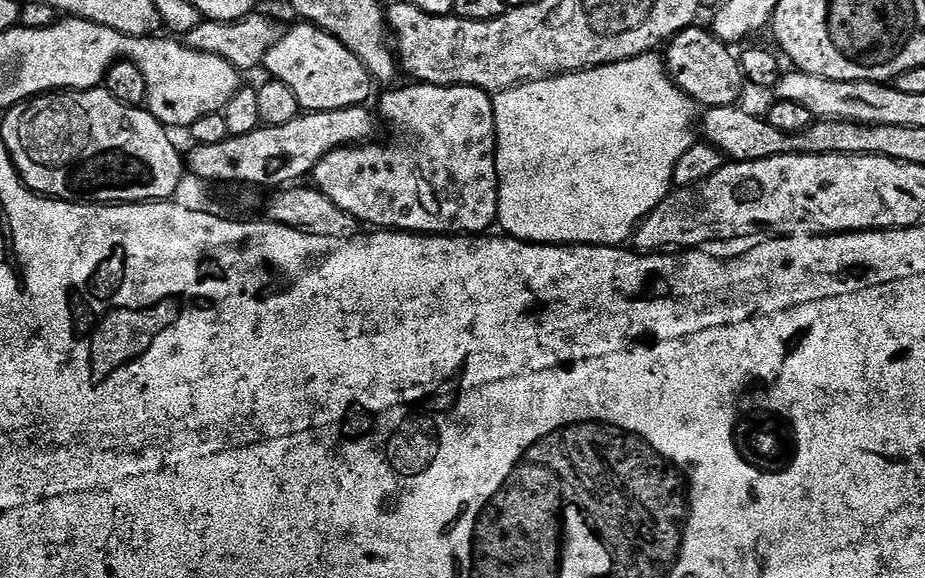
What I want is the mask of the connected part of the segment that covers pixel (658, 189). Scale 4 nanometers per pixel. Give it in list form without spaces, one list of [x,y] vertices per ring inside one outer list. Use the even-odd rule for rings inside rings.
[[[647,52],[641,56],[635,56],[629,60],[622,62],[614,62],[613,64],[603,64],[597,68],[586,68],[583,72],[567,72],[565,76],[549,76],[546,80],[527,80],[525,84],[515,84],[513,88],[506,88],[503,92],[495,93],[492,105],[494,106],[494,122],[496,123],[496,173],[500,179],[500,197],[498,198],[498,224],[511,239],[528,240],[532,244],[610,244],[613,246],[623,245],[625,242],[633,239],[634,233],[640,227],[641,220],[649,216],[655,208],[663,202],[666,197],[673,191],[674,185],[674,166],[678,166],[678,158],[682,158],[682,154],[686,154],[686,150],[690,150],[690,146],[697,143],[698,132],[692,127],[698,124],[698,105],[695,100],[691,100],[683,90],[679,88],[668,75],[668,66],[663,55],[656,52]]]

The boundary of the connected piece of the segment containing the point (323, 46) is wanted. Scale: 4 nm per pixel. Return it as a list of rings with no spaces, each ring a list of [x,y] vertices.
[[[297,23],[289,32],[287,29],[266,54],[263,67],[268,68],[267,75],[278,82],[286,82],[304,112],[346,110],[367,105],[374,81],[360,58],[338,37],[312,23]]]

